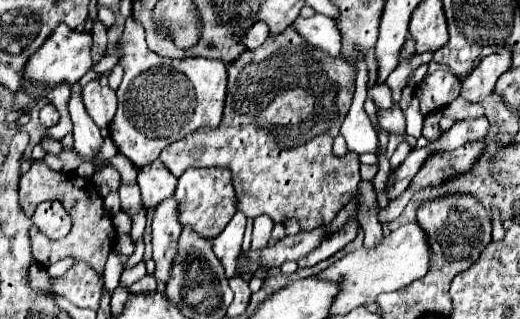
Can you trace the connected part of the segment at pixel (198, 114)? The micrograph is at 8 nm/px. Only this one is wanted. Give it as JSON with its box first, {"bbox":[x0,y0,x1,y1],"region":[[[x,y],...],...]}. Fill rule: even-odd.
{"bbox":[109,18,227,168],"region":[[[127,18],[125,32],[119,38],[117,52],[125,70],[117,90],[117,114],[109,124],[109,134],[121,154],[137,168],[159,158],[159,152],[201,126],[219,126],[227,92],[227,64],[209,58],[171,60],[153,54],[143,36],[143,26]],[[127,40],[127,42],[125,42]],[[195,104],[195,108],[193,108]]]}

